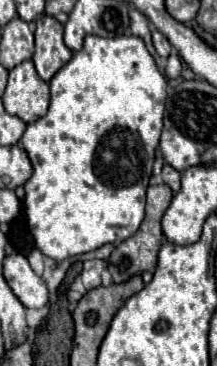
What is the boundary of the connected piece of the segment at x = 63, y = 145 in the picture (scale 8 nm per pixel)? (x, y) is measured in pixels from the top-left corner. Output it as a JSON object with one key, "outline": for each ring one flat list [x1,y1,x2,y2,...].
{"outline":[[86,36,84,48,72,54,72,60,60,68,54,78,50,80,50,108,46,116,40,120,28,124,20,144,28,152,28,158,34,166,32,178,24,184,26,196,24,196,24,212,28,220,28,228,34,236,36,248,52,258,52,260,66,260,68,256,78,256,84,252,92,252,104,244,118,244,124,242,126,238,134,236,138,226,144,220,144,200,146,200,146,190,148,190,148,180,152,176,152,164,154,164,154,152,160,142,162,134,162,116,164,116,164,102,166,102,166,78,160,74,154,58,146,50,146,44,140,36,118,36,118,38,102,38,102,36]]}

